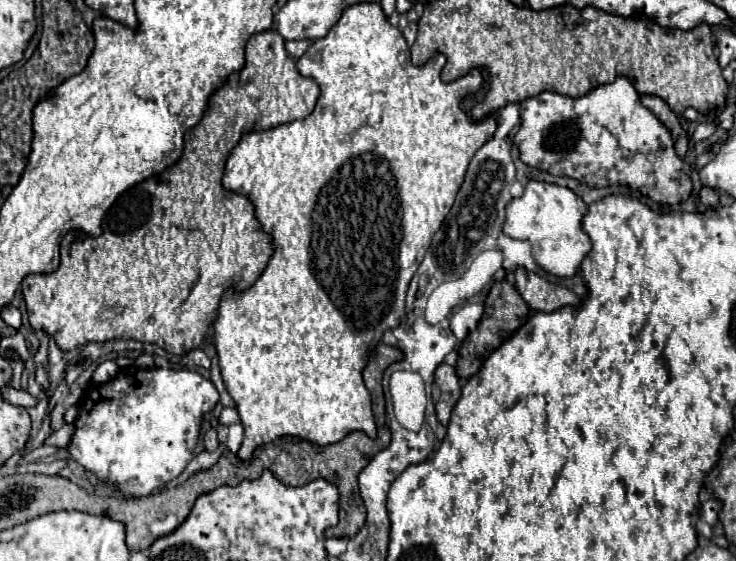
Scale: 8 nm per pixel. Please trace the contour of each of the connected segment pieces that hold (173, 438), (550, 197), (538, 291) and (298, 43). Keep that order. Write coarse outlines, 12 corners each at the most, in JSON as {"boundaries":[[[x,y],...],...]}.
{"boundaries":[[[121,368],[81,402],[69,454],[125,496],[193,458],[219,394]],[[531,180],[503,232],[527,240],[549,274],[573,276],[591,252],[587,204]],[[517,268],[515,286],[531,310],[553,312],[581,298]],[[291,40],[285,48],[293,58],[301,58],[311,40]]]}

